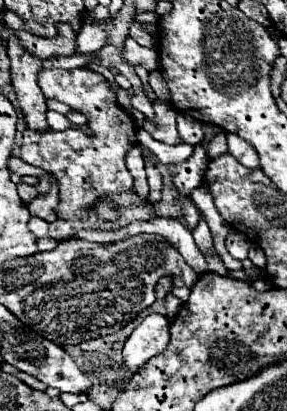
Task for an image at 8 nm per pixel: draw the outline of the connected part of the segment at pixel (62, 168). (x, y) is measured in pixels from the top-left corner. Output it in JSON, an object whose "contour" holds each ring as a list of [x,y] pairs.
{"contour":[[[86,68],[40,70],[38,84],[46,98],[64,102],[74,110],[82,112],[90,120],[88,126],[96,132],[96,136],[86,136],[78,128],[70,128],[64,132],[24,130],[20,158],[26,164],[42,168],[44,172],[52,172],[58,178],[60,182],[60,204],[56,206],[58,218],[86,220],[88,212],[92,210],[98,198],[122,190],[126,192],[132,190],[134,178],[124,164],[124,156],[136,144],[136,124],[130,118],[130,114],[116,102],[116,96],[110,90],[106,78],[98,72],[90,72]]]}

